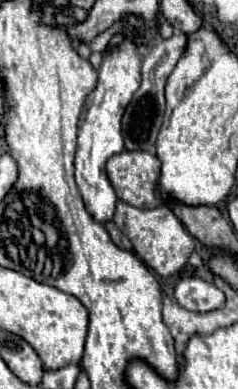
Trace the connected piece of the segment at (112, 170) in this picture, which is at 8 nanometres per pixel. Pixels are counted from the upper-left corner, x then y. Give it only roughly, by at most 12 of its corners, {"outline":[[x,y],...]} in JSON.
{"outline":[[143,150],[109,158],[105,170],[119,200],[163,204],[157,156]]}

